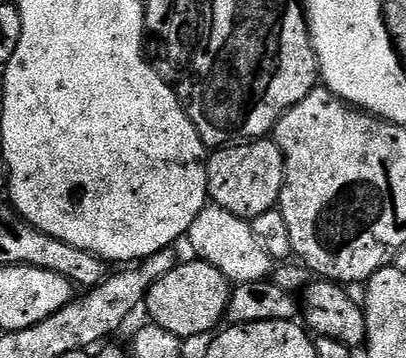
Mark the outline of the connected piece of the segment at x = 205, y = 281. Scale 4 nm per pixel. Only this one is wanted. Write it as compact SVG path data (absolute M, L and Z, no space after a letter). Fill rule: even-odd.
M201 260L189 261L179 261L168 276L160 276L146 293L144 303L144 310L150 313L149 321L153 325L183 340L198 338L208 333L218 321L223 321L232 289L230 279L222 275L220 268L212 268L212 264Z

